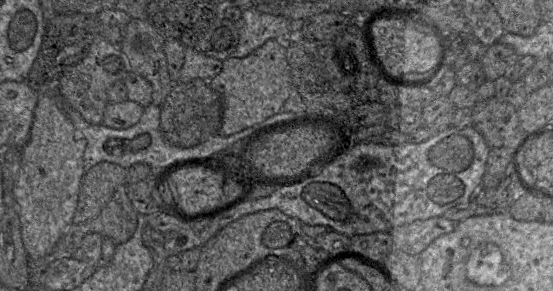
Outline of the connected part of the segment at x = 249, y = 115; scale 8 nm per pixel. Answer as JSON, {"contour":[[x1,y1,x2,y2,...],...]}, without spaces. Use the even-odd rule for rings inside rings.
{"contour":[[269,39,246,57,223,60,222,70,209,81,222,97,222,122,217,134,230,136,281,112,293,87,286,51,284,41]]}

